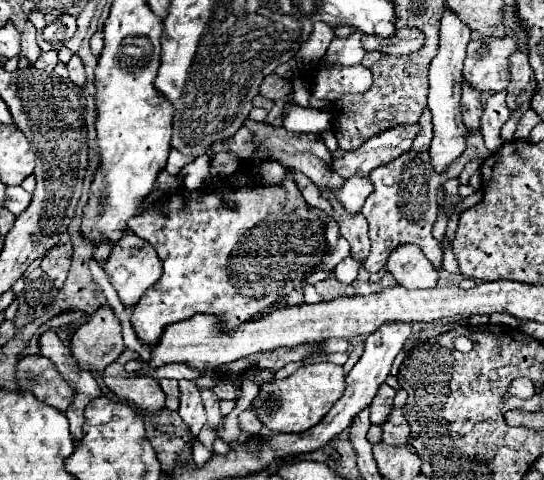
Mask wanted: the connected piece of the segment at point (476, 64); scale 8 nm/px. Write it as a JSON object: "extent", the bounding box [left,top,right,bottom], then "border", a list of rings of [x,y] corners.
{"extent":[463,36,519,92],"border":[[[473,36],[467,44],[467,58],[463,64],[463,78],[465,82],[479,90],[479,92],[501,92],[509,84],[509,56],[519,48],[515,38],[505,36],[503,40],[481,40],[479,36]]]}

